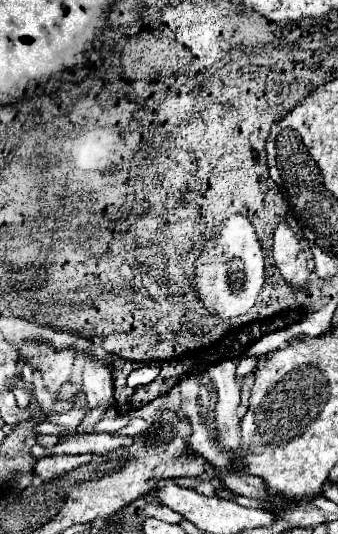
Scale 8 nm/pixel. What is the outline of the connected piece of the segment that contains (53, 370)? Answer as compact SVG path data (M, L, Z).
M28 340L24 344L24 350L20 350L20 360L26 362L30 368L40 370L44 386L48 388L48 392L58 392L60 386L70 376L70 368L72 368L72 362L74 362L74 352L72 350L56 352L46 342Z

